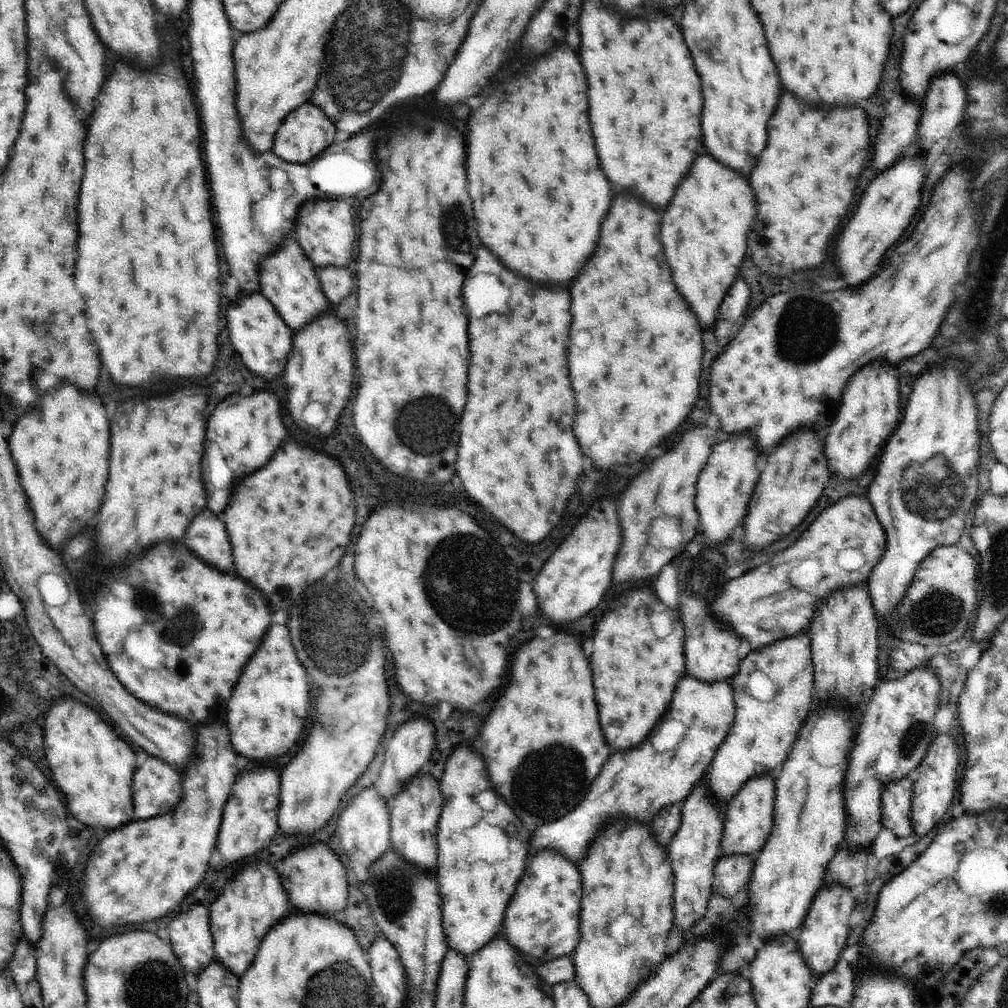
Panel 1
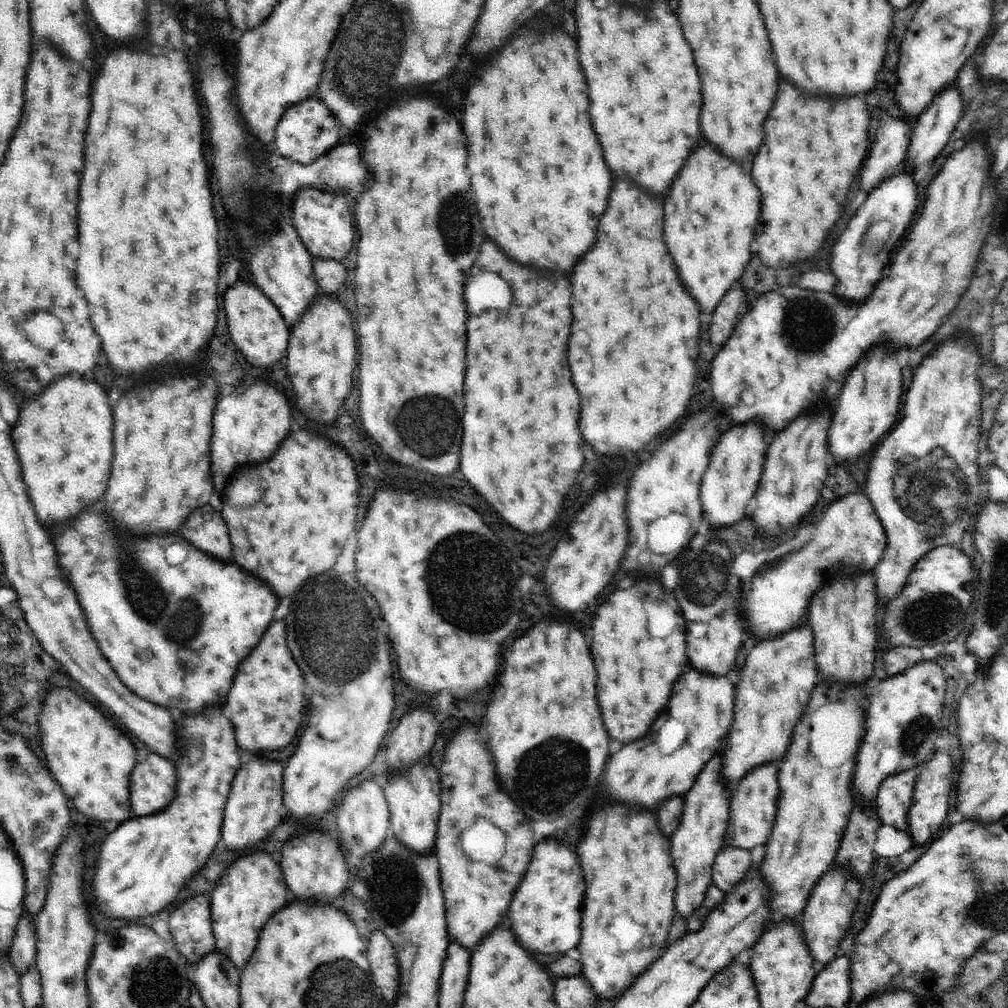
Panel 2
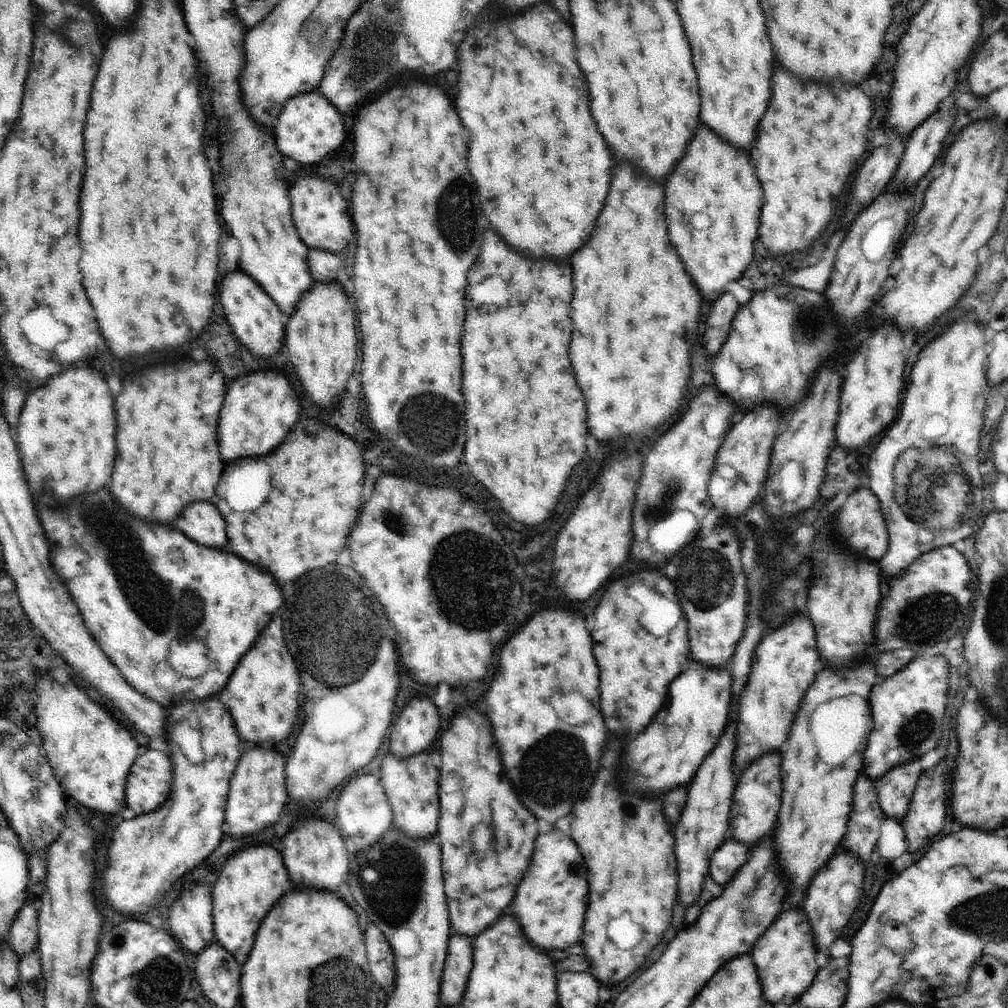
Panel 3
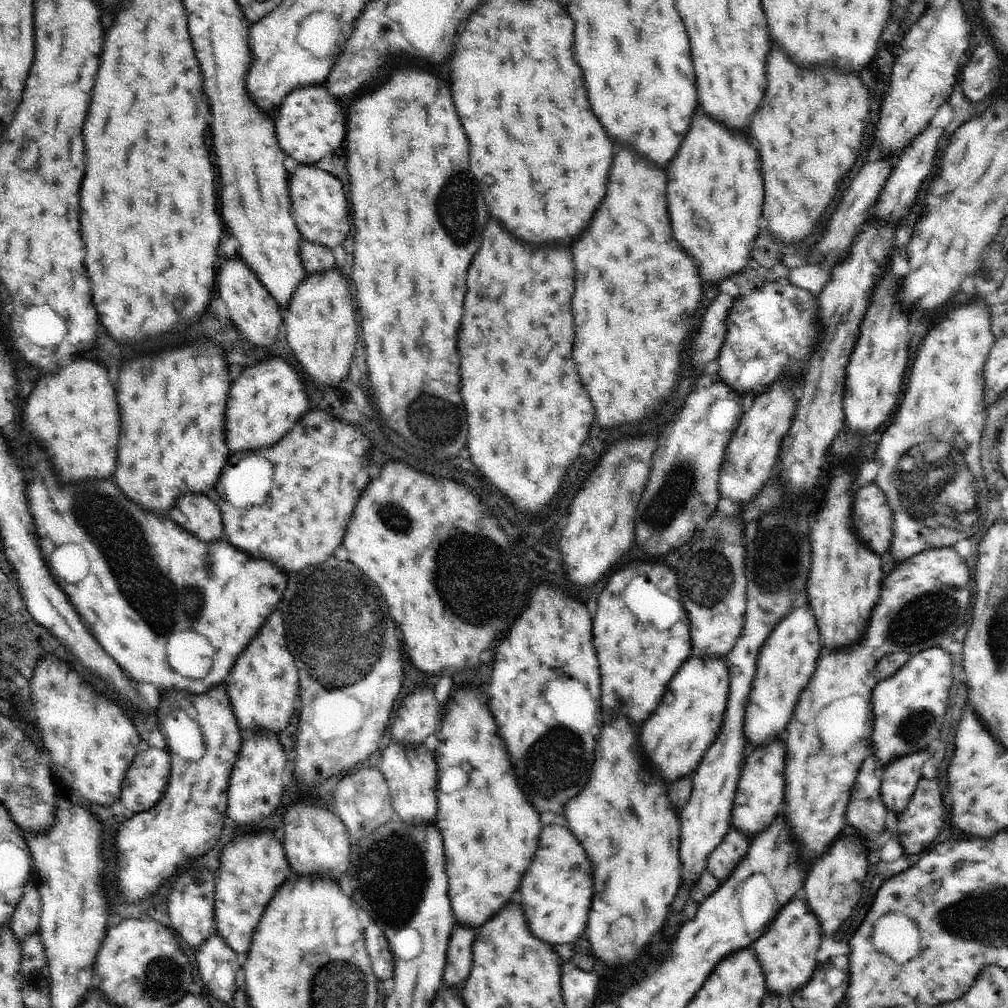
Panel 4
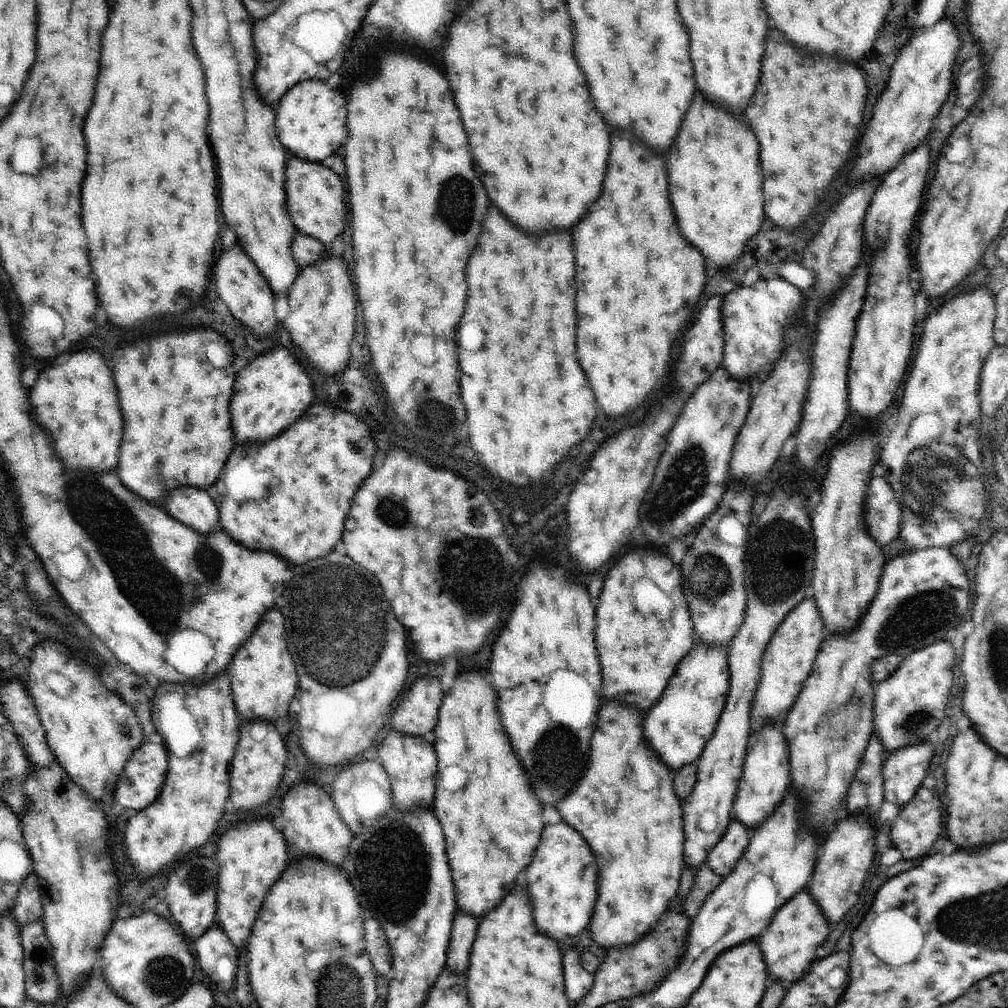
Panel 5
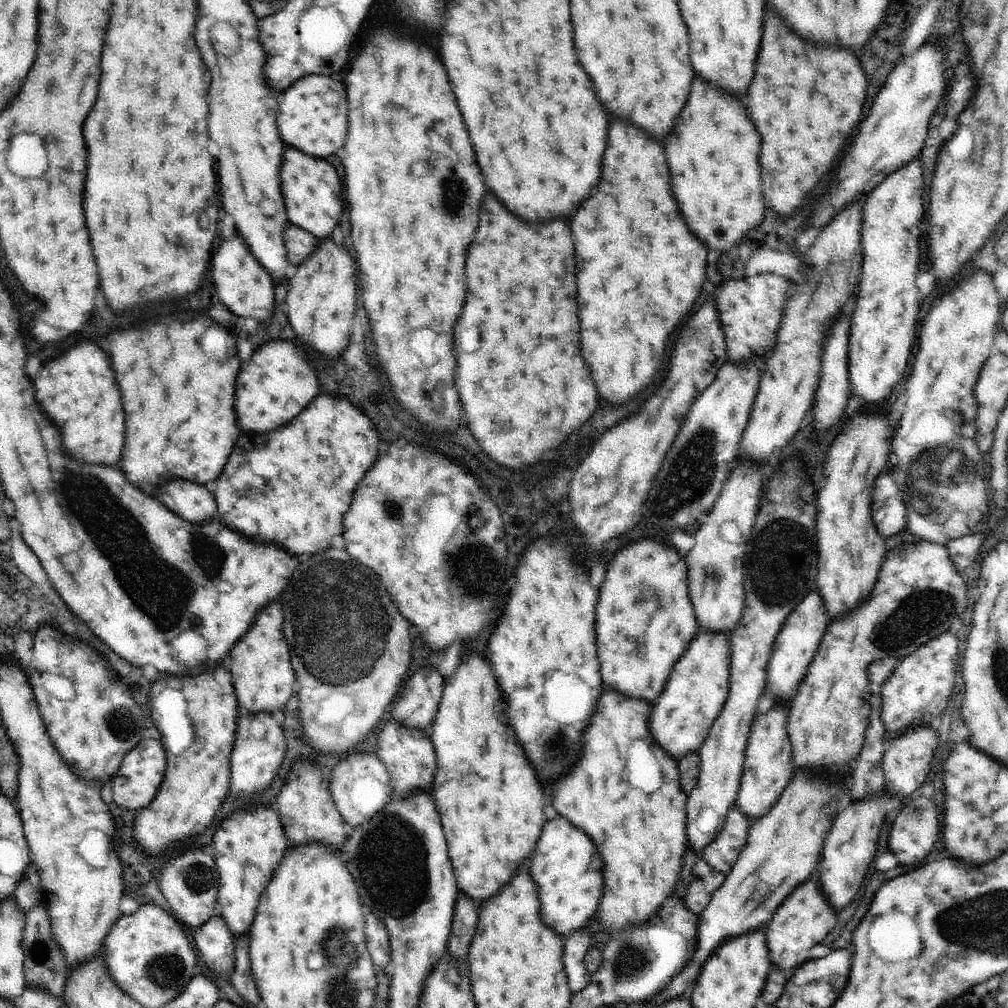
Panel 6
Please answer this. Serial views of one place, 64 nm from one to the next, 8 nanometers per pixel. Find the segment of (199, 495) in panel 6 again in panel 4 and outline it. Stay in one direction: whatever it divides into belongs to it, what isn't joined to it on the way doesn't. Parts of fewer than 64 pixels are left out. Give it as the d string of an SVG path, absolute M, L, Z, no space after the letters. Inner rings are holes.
M206 496L180 498L180 504L170 512L170 518L204 542L216 542L224 537L224 523L218 505ZM182 516L186 518L184 524Z

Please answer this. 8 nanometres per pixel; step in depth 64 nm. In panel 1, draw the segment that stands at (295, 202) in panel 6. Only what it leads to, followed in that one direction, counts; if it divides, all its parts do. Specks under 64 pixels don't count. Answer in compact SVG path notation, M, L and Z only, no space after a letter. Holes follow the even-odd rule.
M320 200L308 202L304 210L298 214L298 244L304 255L319 270L324 266L346 266L352 258L352 248L356 240L356 228L354 228L354 212L350 202L346 200Z

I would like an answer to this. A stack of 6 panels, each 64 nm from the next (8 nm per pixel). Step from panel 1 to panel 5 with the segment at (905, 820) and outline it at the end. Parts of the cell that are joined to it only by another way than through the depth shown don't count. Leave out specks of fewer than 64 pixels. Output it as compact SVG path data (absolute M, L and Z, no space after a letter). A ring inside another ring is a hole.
M928 739L885 755L883 786L886 802L894 802L903 807L923 786L926 772L934 758L934 751Z

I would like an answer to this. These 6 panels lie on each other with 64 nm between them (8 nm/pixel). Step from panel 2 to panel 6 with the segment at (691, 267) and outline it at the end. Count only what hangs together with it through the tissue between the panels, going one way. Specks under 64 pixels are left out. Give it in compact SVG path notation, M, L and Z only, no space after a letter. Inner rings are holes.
M696 78L692 82L692 94L682 110L676 130L666 138L666 160L672 174L672 192L678 200L680 212L686 220L686 226L698 240L702 240L710 250L730 252L736 244L742 242L744 234L756 228L766 214L764 194L762 194L762 172L760 172L760 134L752 128L752 120L746 114L746 108L740 100L734 100L720 90L712 90L706 82Z

